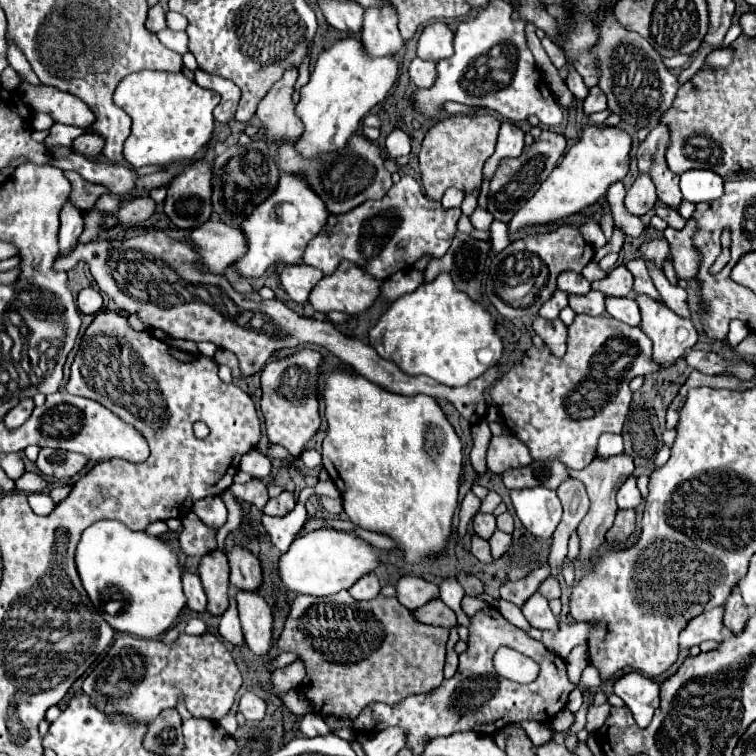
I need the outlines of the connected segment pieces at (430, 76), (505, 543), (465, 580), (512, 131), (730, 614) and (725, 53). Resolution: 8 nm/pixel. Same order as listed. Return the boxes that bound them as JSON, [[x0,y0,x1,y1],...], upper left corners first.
[[409,57,437,89],[489,531,511,559],[457,573,483,597],[483,121,523,179],[725,589,749,635],[703,47,731,67]]

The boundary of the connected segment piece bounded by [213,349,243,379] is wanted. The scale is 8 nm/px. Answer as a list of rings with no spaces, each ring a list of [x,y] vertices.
[[[217,349],[217,353],[215,353],[215,357],[213,357],[219,365],[227,365],[227,367],[231,367],[231,371],[233,371],[233,377],[243,377],[241,375],[241,369],[239,369],[239,361],[237,361],[237,357],[235,357],[235,353],[231,353],[231,351],[225,351],[225,349]]]

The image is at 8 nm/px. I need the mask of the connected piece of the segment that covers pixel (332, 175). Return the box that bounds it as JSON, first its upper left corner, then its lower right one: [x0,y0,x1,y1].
[277,135,393,215]

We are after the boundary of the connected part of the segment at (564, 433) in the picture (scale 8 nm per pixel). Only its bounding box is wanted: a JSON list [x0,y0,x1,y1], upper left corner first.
[491,315,659,469]

